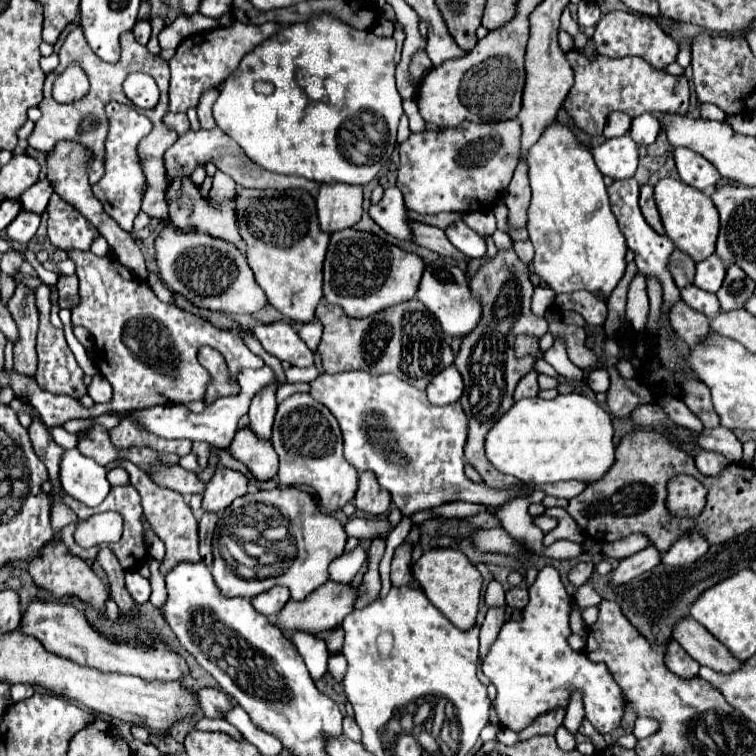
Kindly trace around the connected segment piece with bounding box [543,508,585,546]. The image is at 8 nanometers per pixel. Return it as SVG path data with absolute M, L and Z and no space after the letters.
M547 508L545 514L559 520L557 528L545 534L545 540L543 540L545 546L551 546L555 540L561 540L561 538L573 540L573 542L583 542L585 540L585 532L571 520L571 516L563 508Z

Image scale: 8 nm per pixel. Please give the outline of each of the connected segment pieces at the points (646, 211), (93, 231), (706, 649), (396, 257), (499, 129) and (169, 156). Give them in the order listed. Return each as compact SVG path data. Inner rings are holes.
M643 184L643 186L641 186L639 206L641 206L641 212L643 212L645 220L651 224L651 228L661 234L661 232L663 232L663 224L661 224L661 218L659 218L655 200L653 200L653 186L649 186L649 184Z
M57 194L51 196L47 214L47 238L55 248L89 250L93 238L99 234L97 228L85 216L81 216L71 204L63 202Z
M683 616L677 620L673 628L673 640L677 640L699 664L705 664L717 672L725 674L741 666L741 662L733 660L729 650L717 638L709 636L709 632L705 632L705 628L701 628L693 616Z
M345 228L333 232L329 240L323 266L323 296L325 302L341 306L351 318L367 318L415 298L423 268L425 264L417 254L405 252L375 234Z
M517 120L473 124L461 122L457 128L441 130L423 130L411 132L405 142L399 146L399 170L397 170L397 188L409 198L409 210L419 214L439 214L439 212L481 212L483 208L495 208L503 198L505 188L517 166L521 126Z
M213 128L213 130L199 130L199 132L187 132L185 136L181 136L167 152L165 152L165 168L167 168L167 176L175 178L175 176L191 176L195 164L205 164L205 162L215 162L219 170L223 170L225 174L229 174L239 186L245 188L273 188L273 190L289 190L289 188L301 188L307 192L317 190L321 184L305 180L305 178L297 178L297 176L285 176L285 174L273 174L261 166L257 166L255 162L251 162L249 158L245 160L245 152L241 150L241 146L237 146L223 130Z

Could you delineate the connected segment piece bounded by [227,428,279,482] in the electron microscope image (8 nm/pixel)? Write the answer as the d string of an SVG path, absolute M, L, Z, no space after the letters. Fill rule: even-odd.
M243 428L235 434L229 454L243 462L257 482L267 482L277 474L277 454L269 440L257 440L249 428Z

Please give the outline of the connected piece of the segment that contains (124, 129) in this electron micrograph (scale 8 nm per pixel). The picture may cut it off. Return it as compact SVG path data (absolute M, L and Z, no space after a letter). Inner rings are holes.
M109 102L105 106L109 118L109 134L105 142L105 176L93 186L93 194L101 200L105 212L119 222L125 232L133 230L133 220L141 210L141 200L147 188L147 180L141 168L141 160L137 156L137 144L143 136L151 132L151 122L147 116L129 108L127 104Z

